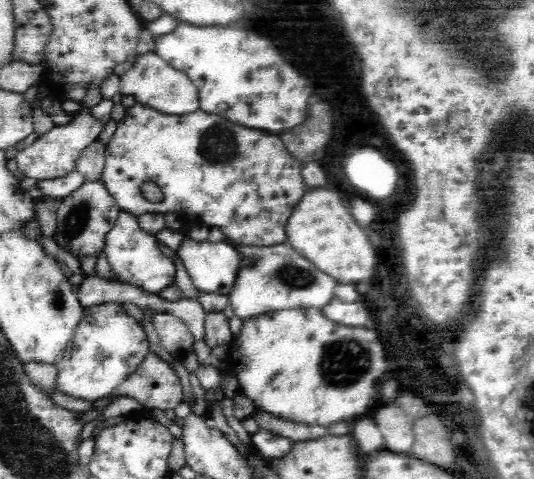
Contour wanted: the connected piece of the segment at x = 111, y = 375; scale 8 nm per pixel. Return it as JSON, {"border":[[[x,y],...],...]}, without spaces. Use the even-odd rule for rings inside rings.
{"border":[[[103,303],[93,305],[84,308],[82,315],[73,342],[64,351],[64,357],[60,361],[56,361],[56,391],[68,397],[74,397],[74,399],[90,402],[106,401],[106,397],[110,396],[111,392],[114,392],[116,387],[142,363],[143,356],[149,351],[148,339],[143,327],[140,327],[136,319],[129,316],[127,311],[119,304]]]}

